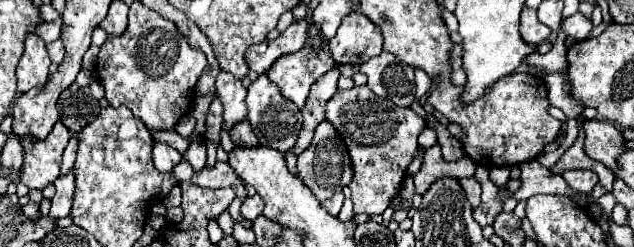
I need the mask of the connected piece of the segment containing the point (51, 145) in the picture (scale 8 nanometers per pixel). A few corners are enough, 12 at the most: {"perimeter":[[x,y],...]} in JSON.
{"perimeter":[[57,121],[45,141],[23,141],[21,181],[43,189],[59,177],[71,139]]}

